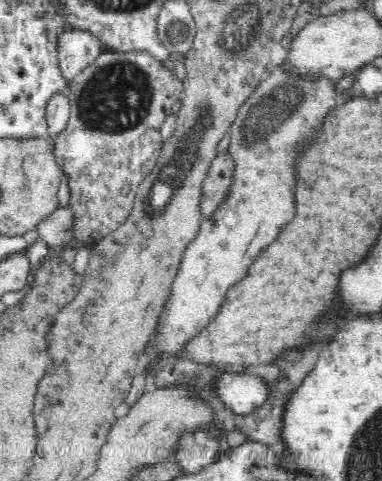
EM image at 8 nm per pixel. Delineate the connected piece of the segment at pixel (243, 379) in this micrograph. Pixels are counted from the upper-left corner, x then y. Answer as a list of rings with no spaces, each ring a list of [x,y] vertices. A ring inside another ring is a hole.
[[[222,373],[216,381],[216,396],[235,414],[256,409],[267,396],[264,378],[250,373]]]

